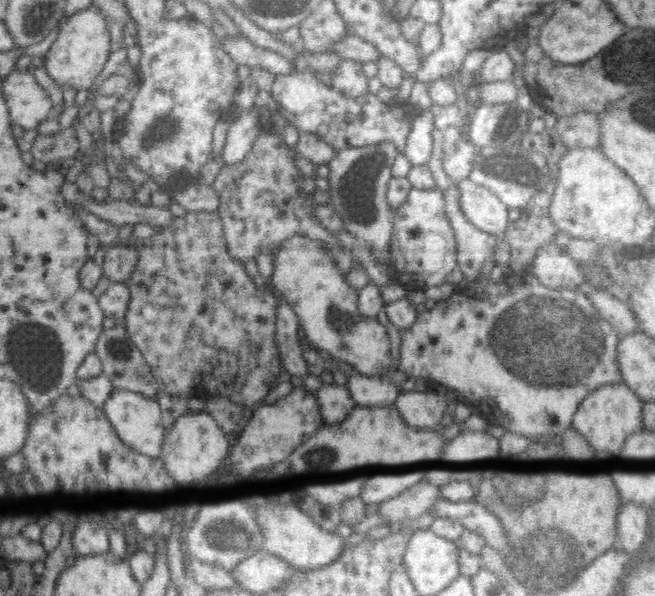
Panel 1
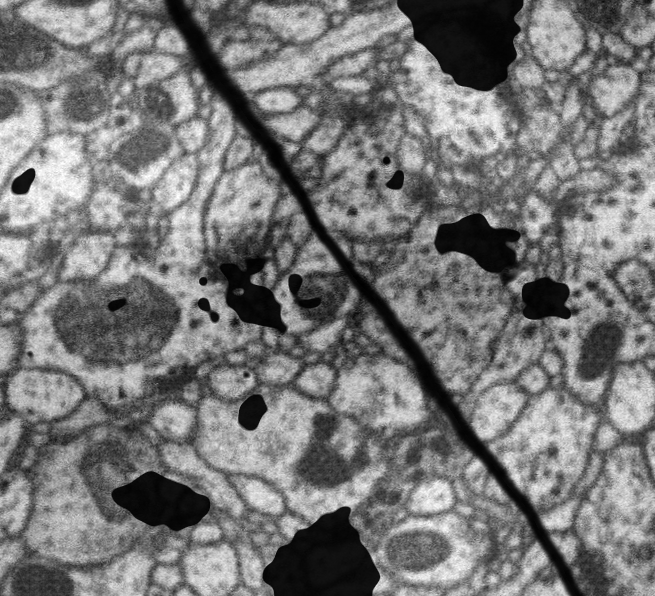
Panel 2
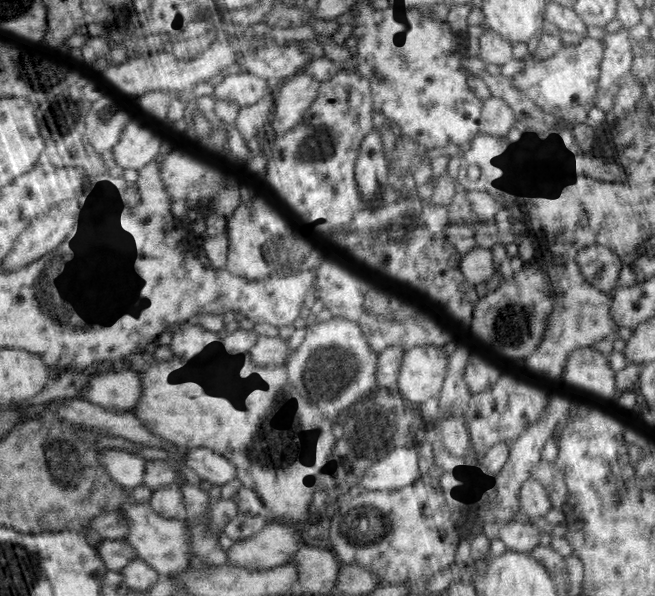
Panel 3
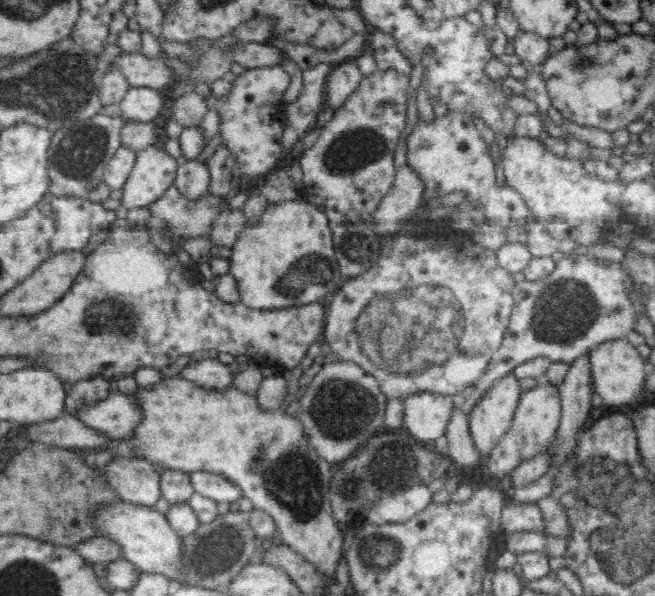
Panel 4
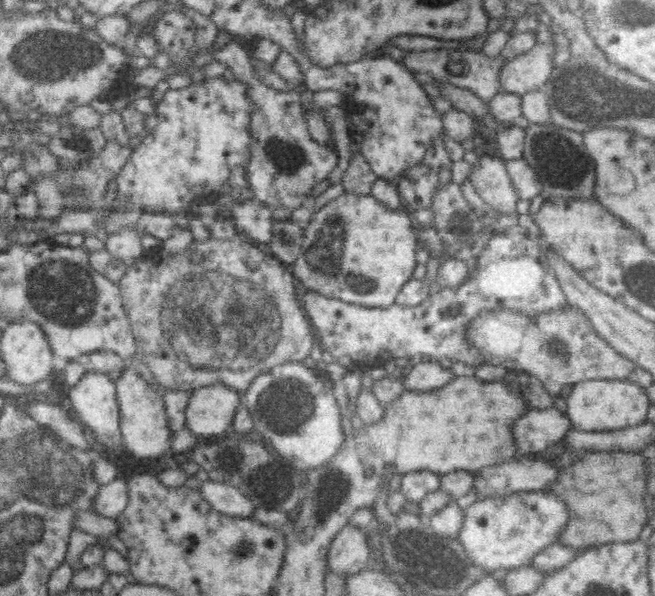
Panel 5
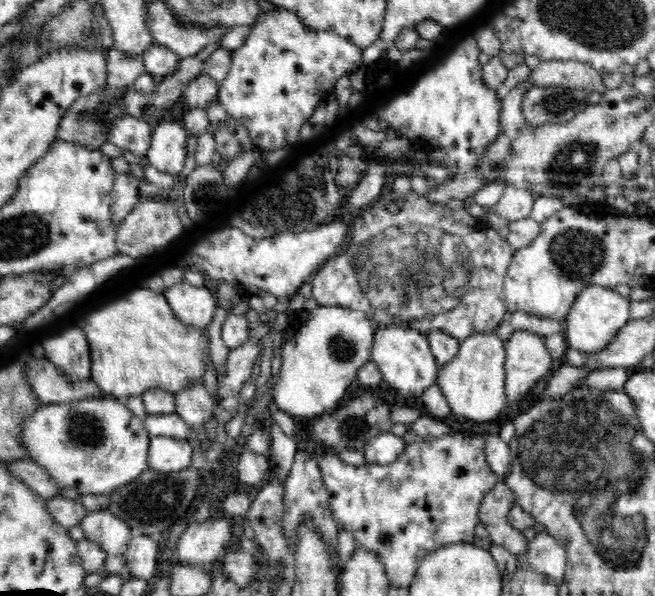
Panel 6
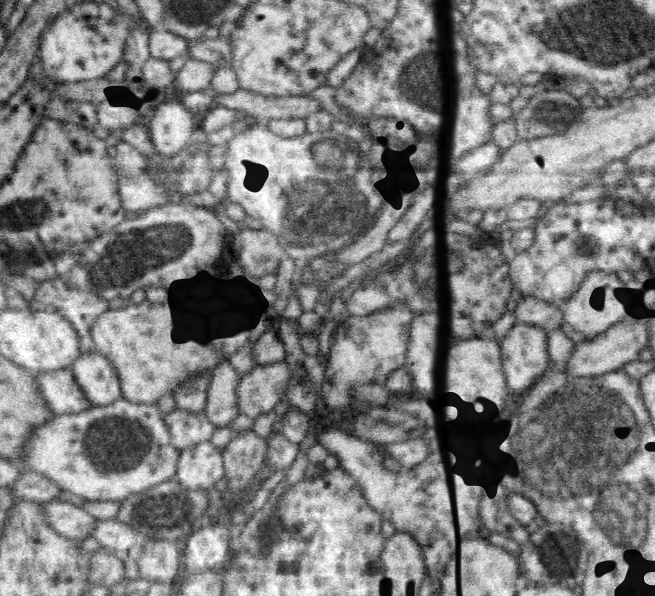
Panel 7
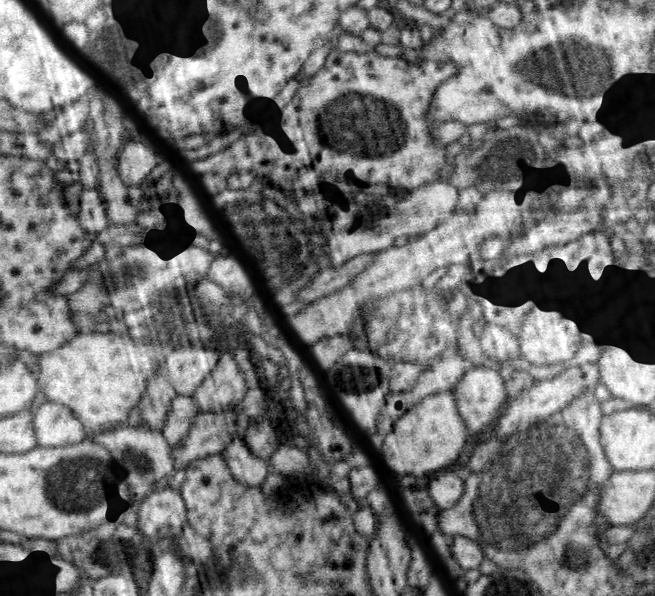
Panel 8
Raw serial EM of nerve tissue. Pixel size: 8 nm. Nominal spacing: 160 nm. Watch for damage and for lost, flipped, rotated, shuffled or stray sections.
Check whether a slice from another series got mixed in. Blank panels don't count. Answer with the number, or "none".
none

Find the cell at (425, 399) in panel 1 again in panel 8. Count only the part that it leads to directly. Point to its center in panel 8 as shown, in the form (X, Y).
(187, 367)

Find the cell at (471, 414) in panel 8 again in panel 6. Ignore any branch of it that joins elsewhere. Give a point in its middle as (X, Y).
(527, 358)

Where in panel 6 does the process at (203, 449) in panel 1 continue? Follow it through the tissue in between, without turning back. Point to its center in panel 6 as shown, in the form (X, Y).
(406, 362)

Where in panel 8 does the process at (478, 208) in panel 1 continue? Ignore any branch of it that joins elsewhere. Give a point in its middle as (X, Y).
(136, 162)

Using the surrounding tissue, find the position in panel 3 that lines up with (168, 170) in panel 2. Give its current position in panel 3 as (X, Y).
(137, 136)

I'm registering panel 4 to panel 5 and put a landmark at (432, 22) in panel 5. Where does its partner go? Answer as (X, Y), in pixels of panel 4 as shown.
(208, 15)

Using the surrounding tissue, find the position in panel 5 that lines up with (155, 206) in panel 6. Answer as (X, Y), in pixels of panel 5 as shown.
(515, 238)

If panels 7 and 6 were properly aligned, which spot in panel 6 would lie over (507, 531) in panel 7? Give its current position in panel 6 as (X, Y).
(489, 532)

